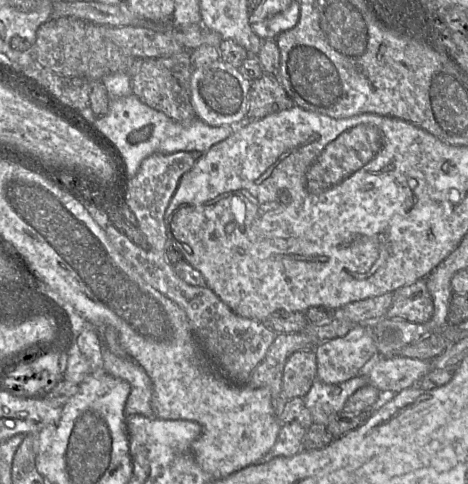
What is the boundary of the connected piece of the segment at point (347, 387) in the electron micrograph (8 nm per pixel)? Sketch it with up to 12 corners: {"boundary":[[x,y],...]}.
{"boundary":[[363,373],[336,384],[316,378],[303,397],[313,423],[326,423],[368,383]]}

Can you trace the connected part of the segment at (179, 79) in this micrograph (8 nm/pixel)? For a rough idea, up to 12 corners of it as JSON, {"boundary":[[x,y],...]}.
{"boundary":[[191,51],[135,59],[132,94],[174,121],[197,118]]}

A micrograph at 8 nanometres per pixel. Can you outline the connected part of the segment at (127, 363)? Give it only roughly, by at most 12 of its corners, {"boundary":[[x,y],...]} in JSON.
{"boundary":[[102,342],[106,373],[130,384],[125,419],[153,417],[152,381],[131,358]]}

